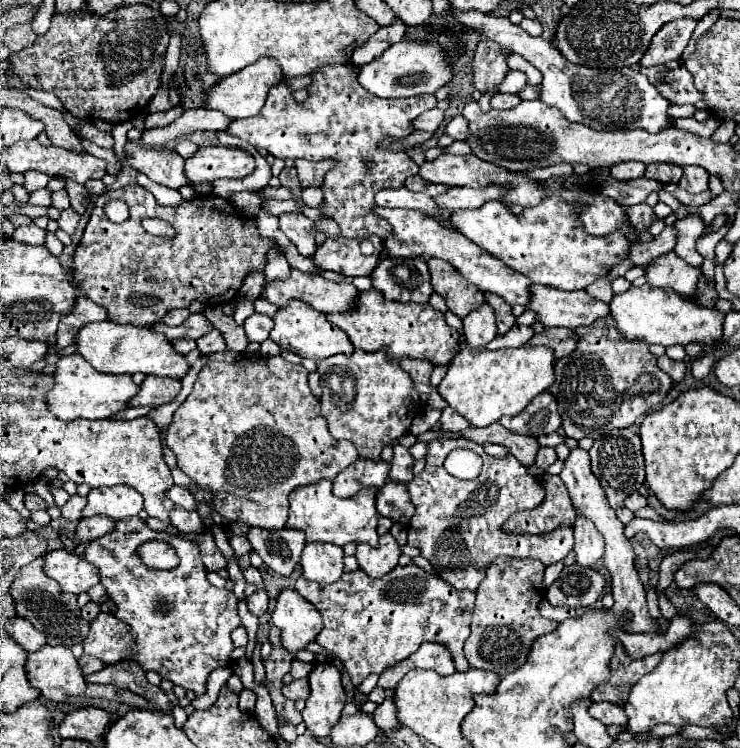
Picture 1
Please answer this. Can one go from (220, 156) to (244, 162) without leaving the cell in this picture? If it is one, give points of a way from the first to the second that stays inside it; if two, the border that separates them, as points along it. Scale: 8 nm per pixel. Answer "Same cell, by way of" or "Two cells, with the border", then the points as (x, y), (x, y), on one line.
Same cell, by way of (232, 166)

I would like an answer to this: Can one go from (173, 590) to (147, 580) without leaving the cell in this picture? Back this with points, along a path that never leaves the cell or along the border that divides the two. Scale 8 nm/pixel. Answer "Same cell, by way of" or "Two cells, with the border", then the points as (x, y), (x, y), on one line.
Same cell, by way of (151, 584)

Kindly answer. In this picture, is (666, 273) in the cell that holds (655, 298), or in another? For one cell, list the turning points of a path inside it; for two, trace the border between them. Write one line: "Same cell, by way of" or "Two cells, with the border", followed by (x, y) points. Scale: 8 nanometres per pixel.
Two cells, with the border (647, 282), (650, 285), (653, 285), (654, 287), (670, 288), (671, 290), (676, 291), (676, 293), (679, 293), (682, 297), (693, 298)

